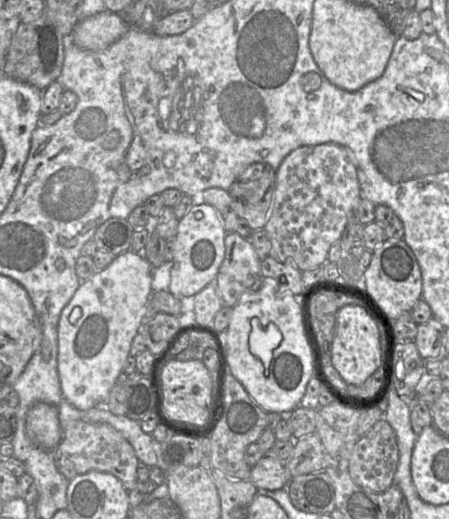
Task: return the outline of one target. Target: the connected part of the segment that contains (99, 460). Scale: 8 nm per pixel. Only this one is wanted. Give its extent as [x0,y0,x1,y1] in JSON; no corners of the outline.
[53,420,139,491]

